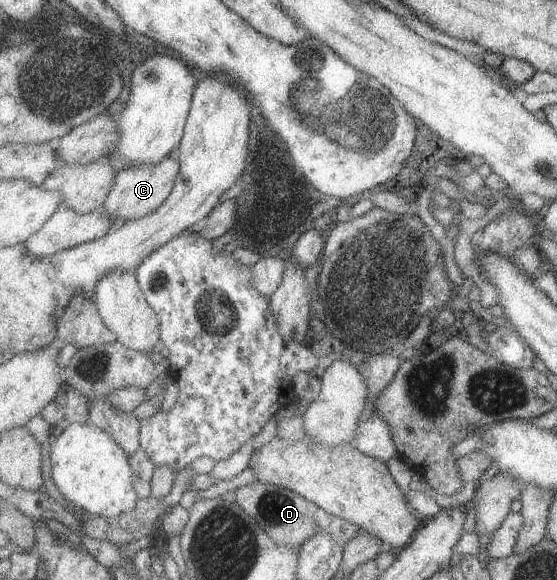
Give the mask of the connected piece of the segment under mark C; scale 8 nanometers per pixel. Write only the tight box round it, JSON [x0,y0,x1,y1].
[104,153,181,221]

